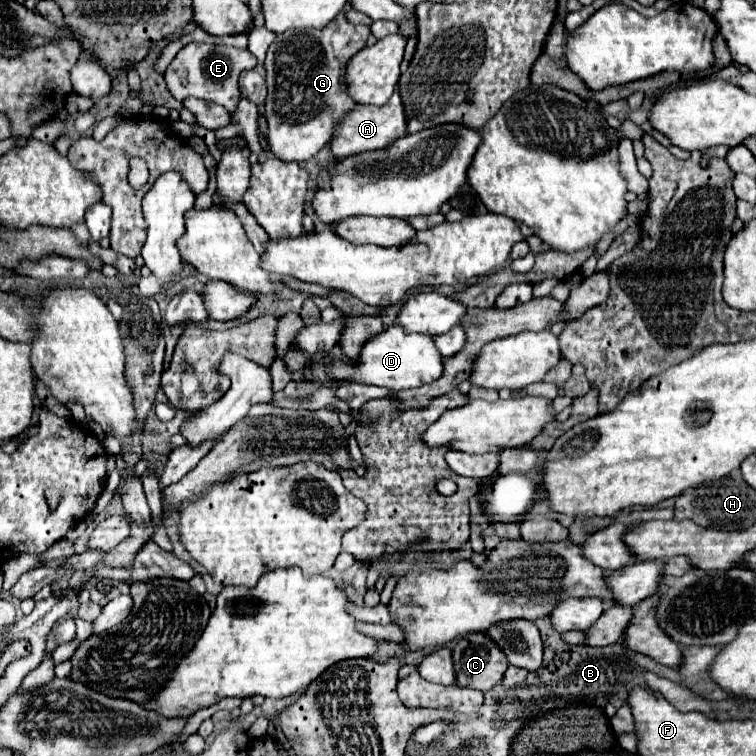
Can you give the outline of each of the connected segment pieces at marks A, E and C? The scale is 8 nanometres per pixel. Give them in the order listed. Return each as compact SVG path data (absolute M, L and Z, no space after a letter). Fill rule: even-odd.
M395 90L395 94L389 98L385 106L355 104L347 112L347 118L343 118L343 122L339 122L339 126L335 128L335 138L329 142L329 148L333 156L351 156L351 154L359 154L365 150L387 148L391 142L395 142L397 138L405 134L407 134L407 122L403 114L403 104L401 104L399 90Z
M187 44L183 46L169 68L165 70L165 82L167 90L173 94L175 100L183 100L187 96L195 96L207 102L215 102L223 108L227 108L231 114L235 112L235 106L241 100L239 94L239 74L243 70L251 70L257 66L257 58L249 50L239 50L233 46L219 46L219 44ZM179 84L185 90L179 90Z
M483 632L463 636L453 648L455 680L461 688L487 692L507 670L505 654Z

